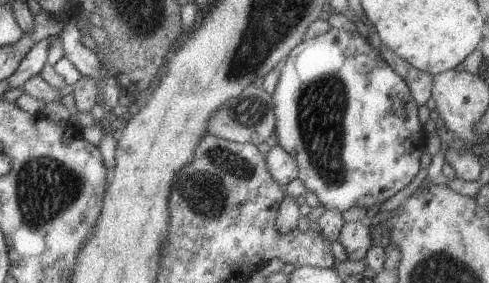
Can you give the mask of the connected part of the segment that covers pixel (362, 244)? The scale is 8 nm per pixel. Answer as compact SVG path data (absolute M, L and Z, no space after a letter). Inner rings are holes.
M367 221L343 223L338 238L348 261L361 261L371 246L372 234Z

